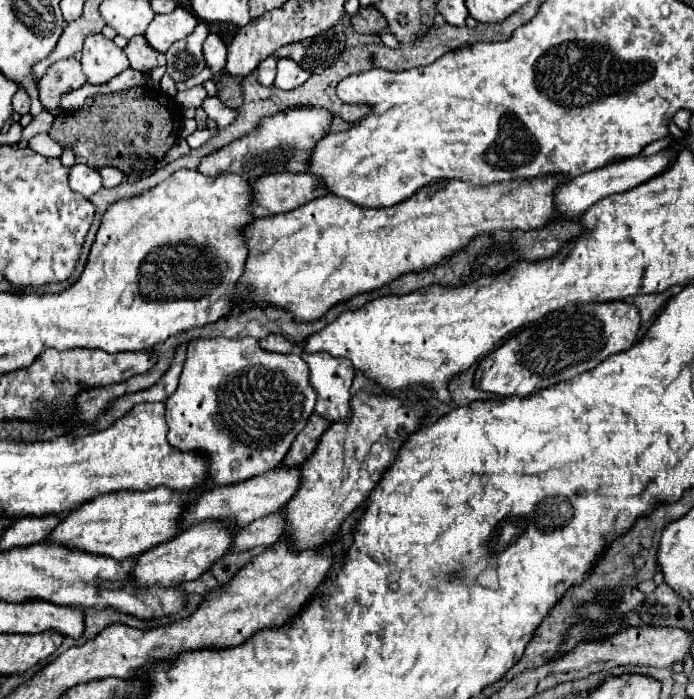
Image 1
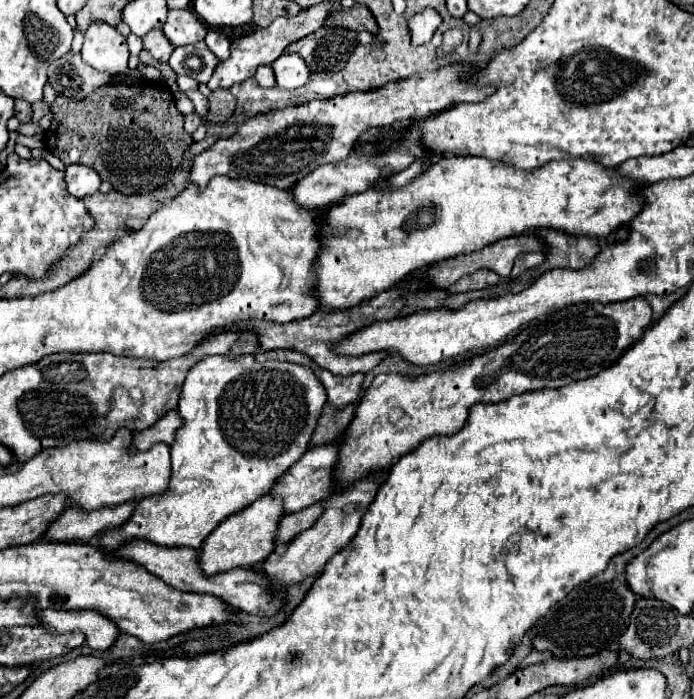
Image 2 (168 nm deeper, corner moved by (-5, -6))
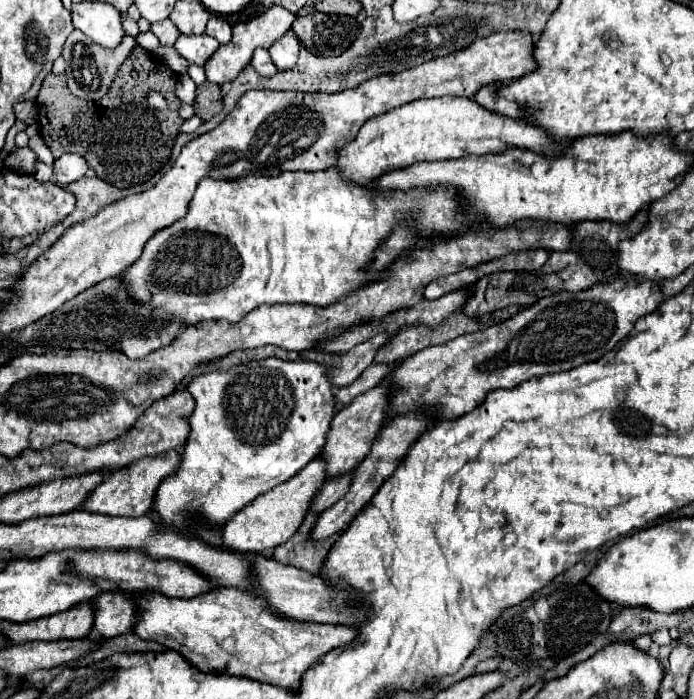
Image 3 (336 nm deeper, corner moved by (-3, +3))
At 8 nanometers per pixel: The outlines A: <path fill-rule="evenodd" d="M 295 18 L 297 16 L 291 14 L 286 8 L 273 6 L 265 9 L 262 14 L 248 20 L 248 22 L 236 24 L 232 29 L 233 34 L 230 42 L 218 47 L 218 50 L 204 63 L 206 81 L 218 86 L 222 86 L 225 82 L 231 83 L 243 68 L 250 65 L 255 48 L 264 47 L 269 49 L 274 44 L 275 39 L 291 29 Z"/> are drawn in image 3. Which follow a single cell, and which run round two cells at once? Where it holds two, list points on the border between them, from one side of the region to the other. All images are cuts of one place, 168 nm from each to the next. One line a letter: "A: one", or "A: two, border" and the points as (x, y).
A: one

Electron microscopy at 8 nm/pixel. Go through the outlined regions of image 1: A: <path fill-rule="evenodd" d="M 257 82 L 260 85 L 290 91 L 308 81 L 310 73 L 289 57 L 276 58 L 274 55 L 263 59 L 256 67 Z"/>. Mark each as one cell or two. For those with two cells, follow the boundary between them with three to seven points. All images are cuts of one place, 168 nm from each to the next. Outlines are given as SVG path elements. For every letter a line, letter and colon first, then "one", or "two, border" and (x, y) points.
A: two, border (276, 58), (275, 72), (273, 86)

